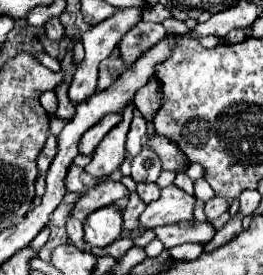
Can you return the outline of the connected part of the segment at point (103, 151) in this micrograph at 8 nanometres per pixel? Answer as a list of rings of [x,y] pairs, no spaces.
[[[127,108],[123,114],[123,120],[103,138],[103,142],[93,152],[91,164],[85,166],[87,174],[101,178],[101,176],[109,176],[115,170],[119,170],[119,166],[125,160],[125,136],[131,128],[131,118],[133,118],[133,114]]]

